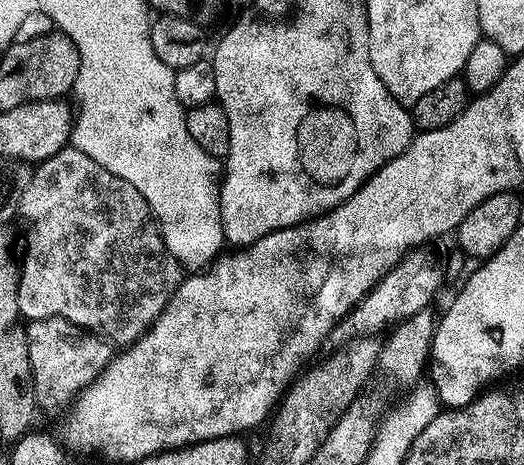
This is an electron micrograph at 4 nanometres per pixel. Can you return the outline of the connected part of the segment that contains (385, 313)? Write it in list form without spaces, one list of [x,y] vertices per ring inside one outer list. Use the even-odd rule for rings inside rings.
[[[421,246],[407,252],[389,272],[370,289],[363,300],[359,300],[355,308],[348,313],[346,325],[356,338],[376,338],[376,335],[387,333],[389,329],[401,324],[406,318],[425,311],[428,303],[436,296],[440,283],[444,280],[444,268],[436,261],[432,252]]]

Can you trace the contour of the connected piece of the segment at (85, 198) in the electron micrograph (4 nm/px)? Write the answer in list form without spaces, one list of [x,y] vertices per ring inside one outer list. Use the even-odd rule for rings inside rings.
[[[73,147],[72,172],[84,172],[84,176],[80,176],[80,180],[84,180],[84,184],[80,184],[80,188],[76,188],[76,192],[64,192],[64,185],[56,187],[56,200],[52,200],[52,208],[40,208],[40,192],[32,192],[32,204],[20,204],[18,212],[28,212],[27,223],[32,229],[28,232],[28,249],[24,252],[24,264],[22,260],[19,265],[18,310],[25,321],[61,316],[70,322],[74,322],[80,328],[86,328],[89,332],[103,336],[113,345],[127,346],[134,343],[135,340],[139,340],[151,328],[152,323],[160,317],[161,310],[168,305],[170,298],[176,293],[176,288],[180,285],[182,265],[179,260],[175,260],[168,253],[168,247],[164,237],[160,235],[160,229],[153,217],[152,209],[144,201],[142,194],[138,194],[138,190],[134,190],[134,186],[130,186],[130,182],[110,174],[110,170],[98,166],[98,162],[94,162],[89,156],[82,154]]]

